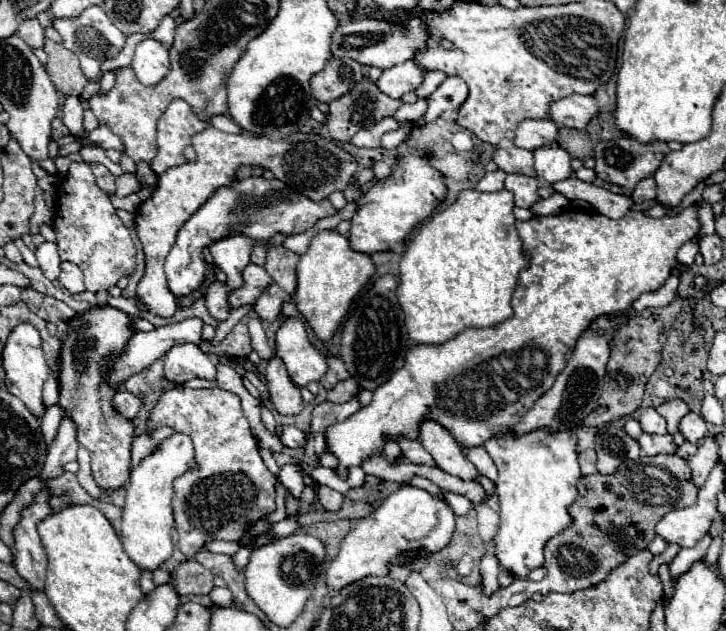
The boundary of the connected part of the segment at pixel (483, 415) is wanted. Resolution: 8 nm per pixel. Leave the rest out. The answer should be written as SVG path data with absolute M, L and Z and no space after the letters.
M689 205L679 215L665 215L661 219L651 219L641 211L629 211L621 219L609 219L591 211L571 209L561 215L517 221L515 227L523 245L531 249L531 265L519 273L513 291L513 317L495 327L469 327L441 345L413 345L405 355L405 365L373 391L373 399L367 407L361 407L355 415L329 427L327 447L339 459L339 477L347 477L349 465L361 465L365 457L381 453L385 443L383 433L395 439L399 435L415 439L417 427L425 417L447 427L463 447L479 447L493 435L509 431L553 385L557 373L573 353L577 337L595 317L605 313L623 315L639 295L657 291L667 281L671 269L677 265L675 255L679 247L695 237L699 221L697 205Z

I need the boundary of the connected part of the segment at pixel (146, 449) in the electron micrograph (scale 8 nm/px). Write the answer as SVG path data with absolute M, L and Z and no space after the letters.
M157 427L153 431L147 431L147 433L141 433L133 439L133 445L131 445L131 463L137 465L145 455L149 455L161 441L165 441L169 435L173 435L173 429L171 427Z

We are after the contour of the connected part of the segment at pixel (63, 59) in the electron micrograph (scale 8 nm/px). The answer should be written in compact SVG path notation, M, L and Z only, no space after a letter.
M45 39L45 53L49 57L47 73L49 73L55 89L61 91L63 95L79 97L85 89L87 77L83 75L83 71L79 67L77 55L51 39Z

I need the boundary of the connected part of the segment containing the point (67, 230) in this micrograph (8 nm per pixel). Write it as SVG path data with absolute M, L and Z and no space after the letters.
M71 163L59 193L57 193L57 217L53 229L57 233L57 249L61 261L71 261L81 267L85 275L87 291L103 291L115 285L123 275L131 275L135 269L135 245L129 229L121 223L109 195L97 187L93 171L87 163Z

